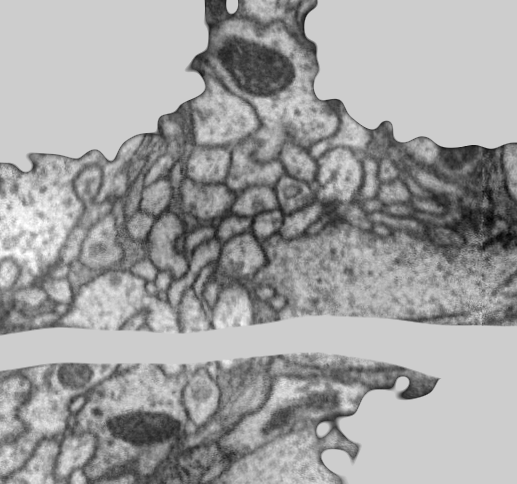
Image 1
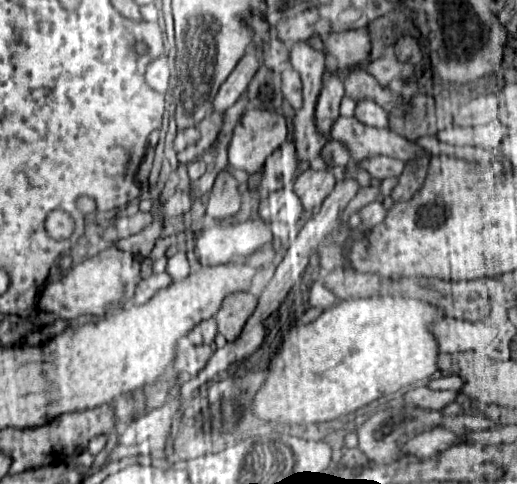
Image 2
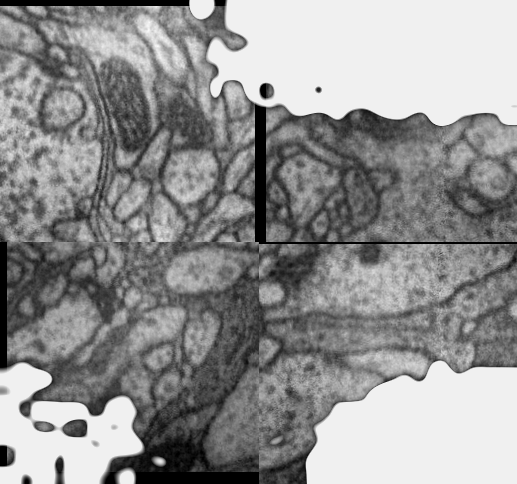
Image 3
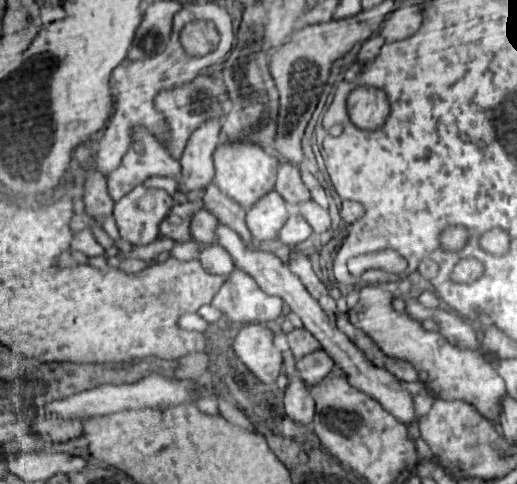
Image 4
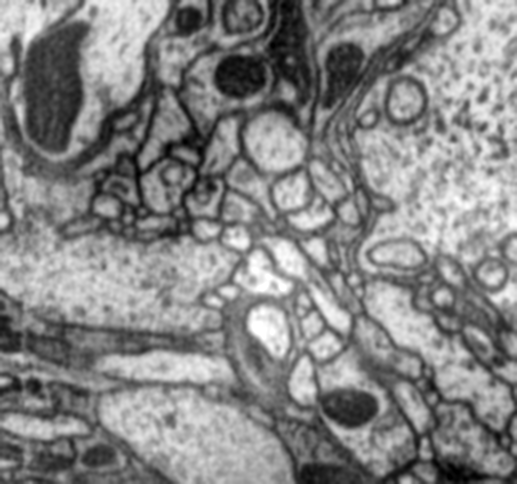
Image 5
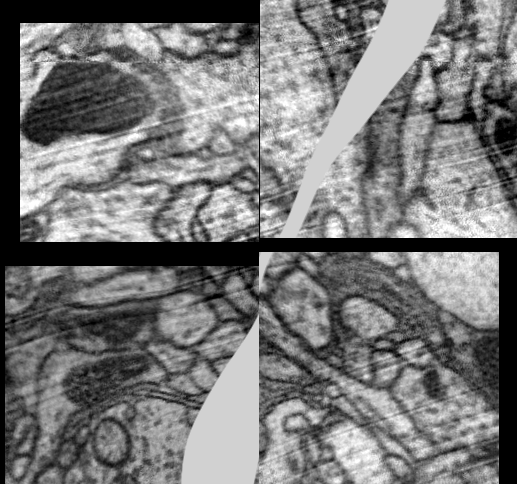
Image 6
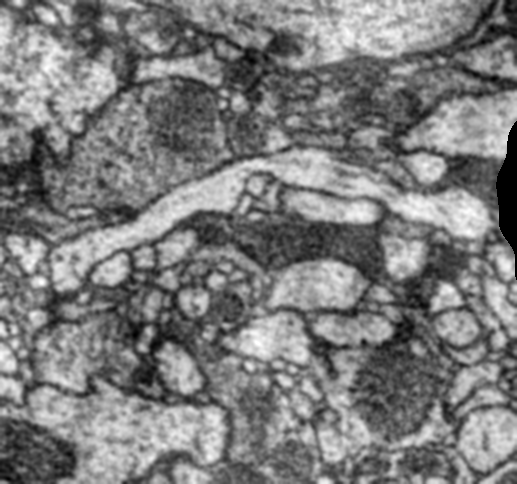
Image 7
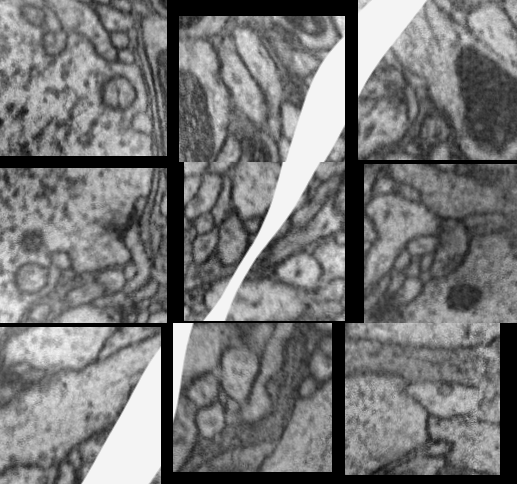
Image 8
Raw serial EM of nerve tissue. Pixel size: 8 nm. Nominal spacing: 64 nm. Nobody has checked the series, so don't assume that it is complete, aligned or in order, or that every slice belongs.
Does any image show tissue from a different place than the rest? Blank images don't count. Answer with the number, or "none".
7

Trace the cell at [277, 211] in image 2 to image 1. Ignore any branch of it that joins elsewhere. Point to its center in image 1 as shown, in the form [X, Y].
[264, 226]

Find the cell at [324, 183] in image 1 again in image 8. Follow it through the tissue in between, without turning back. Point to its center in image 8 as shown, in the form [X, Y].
[399, 221]

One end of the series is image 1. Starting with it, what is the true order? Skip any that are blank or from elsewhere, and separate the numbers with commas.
1, 5, 4, 6, 3, 8, 2

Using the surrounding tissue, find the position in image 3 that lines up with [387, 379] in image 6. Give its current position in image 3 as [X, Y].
[142, 352]

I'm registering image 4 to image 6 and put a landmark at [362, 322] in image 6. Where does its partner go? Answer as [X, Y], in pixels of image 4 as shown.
[263, 355]

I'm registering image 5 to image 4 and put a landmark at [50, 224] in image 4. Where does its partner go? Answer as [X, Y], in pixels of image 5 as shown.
[73, 187]

